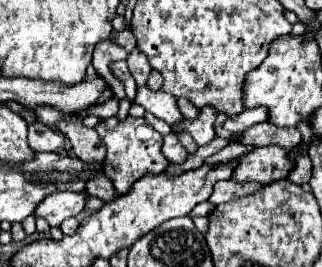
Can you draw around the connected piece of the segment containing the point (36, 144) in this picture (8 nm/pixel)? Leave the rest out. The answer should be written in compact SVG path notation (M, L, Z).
M37 121L37 123L29 125L29 147L33 147L35 153L57 151L63 147L63 135Z

